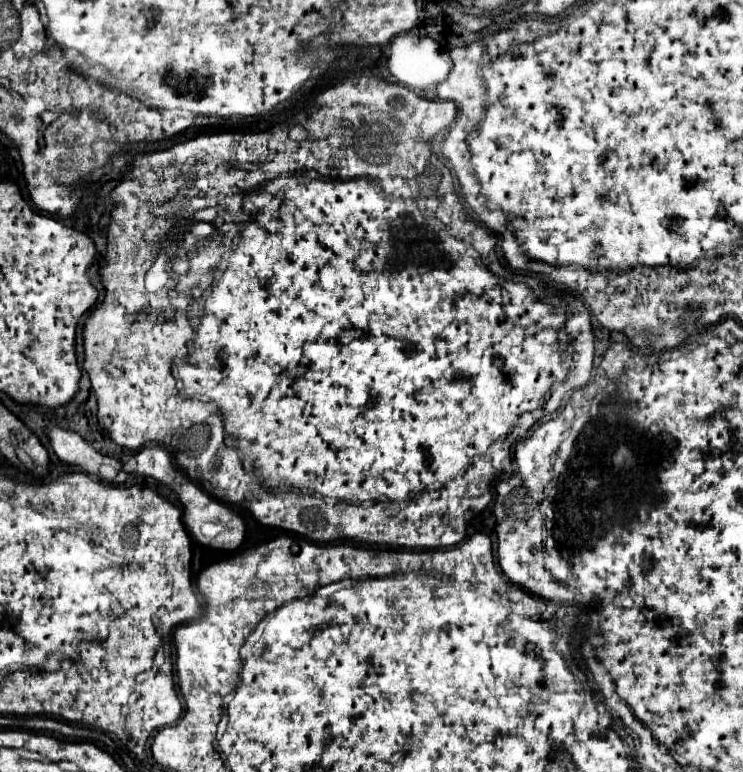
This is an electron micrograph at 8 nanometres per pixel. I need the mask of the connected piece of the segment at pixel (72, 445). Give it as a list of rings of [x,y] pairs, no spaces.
[[[54,426],[48,430],[48,438],[62,462],[80,466],[88,474],[100,474],[100,466],[106,462],[106,456],[96,452],[82,436]]]

